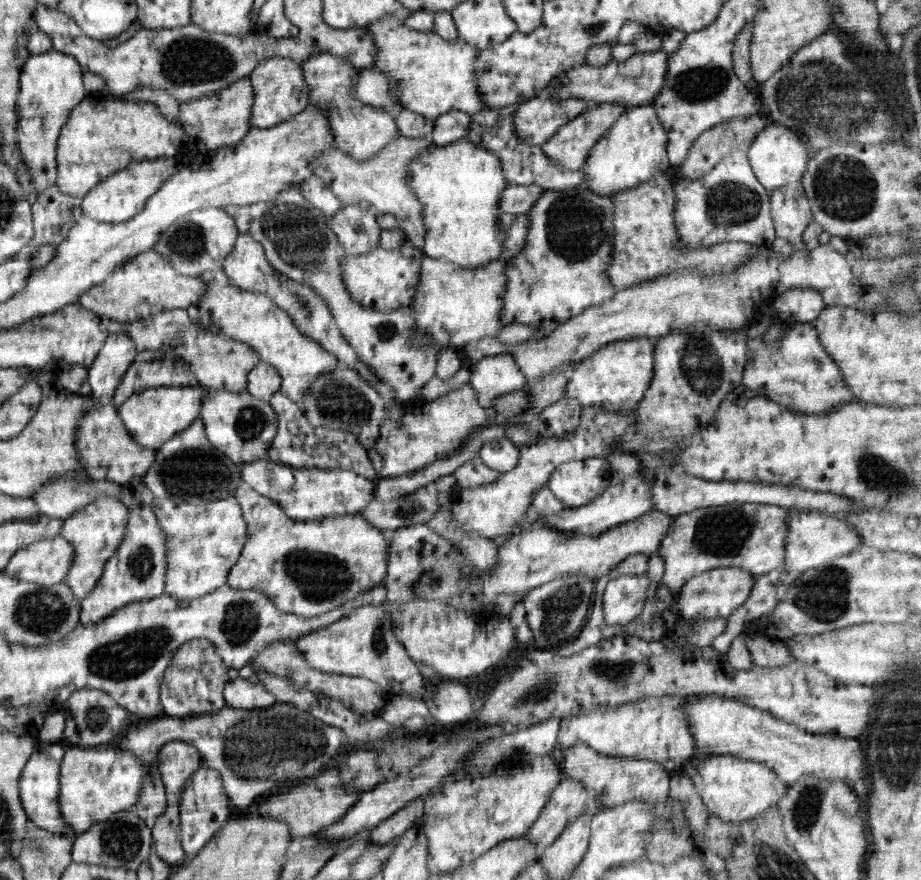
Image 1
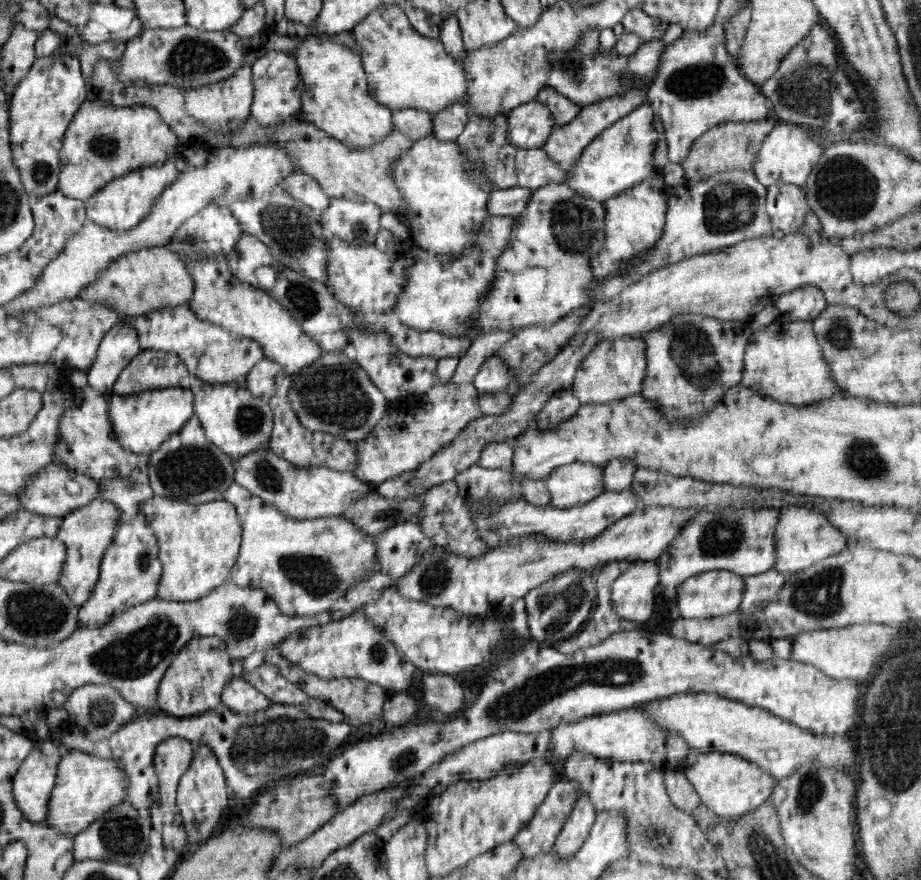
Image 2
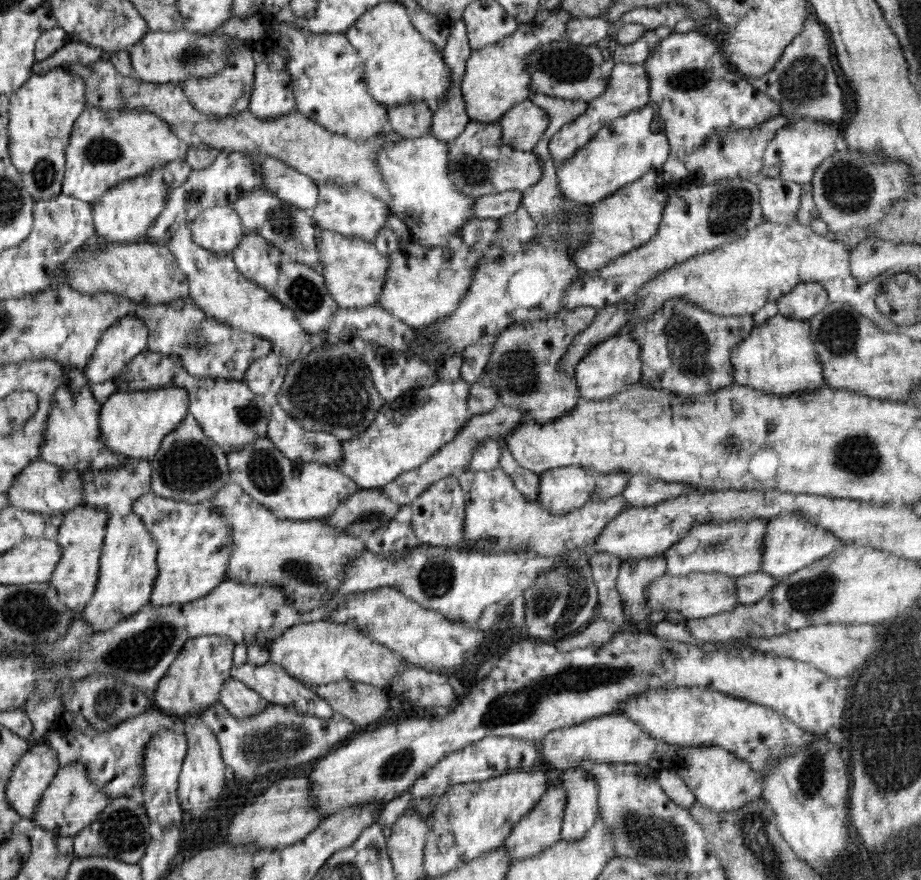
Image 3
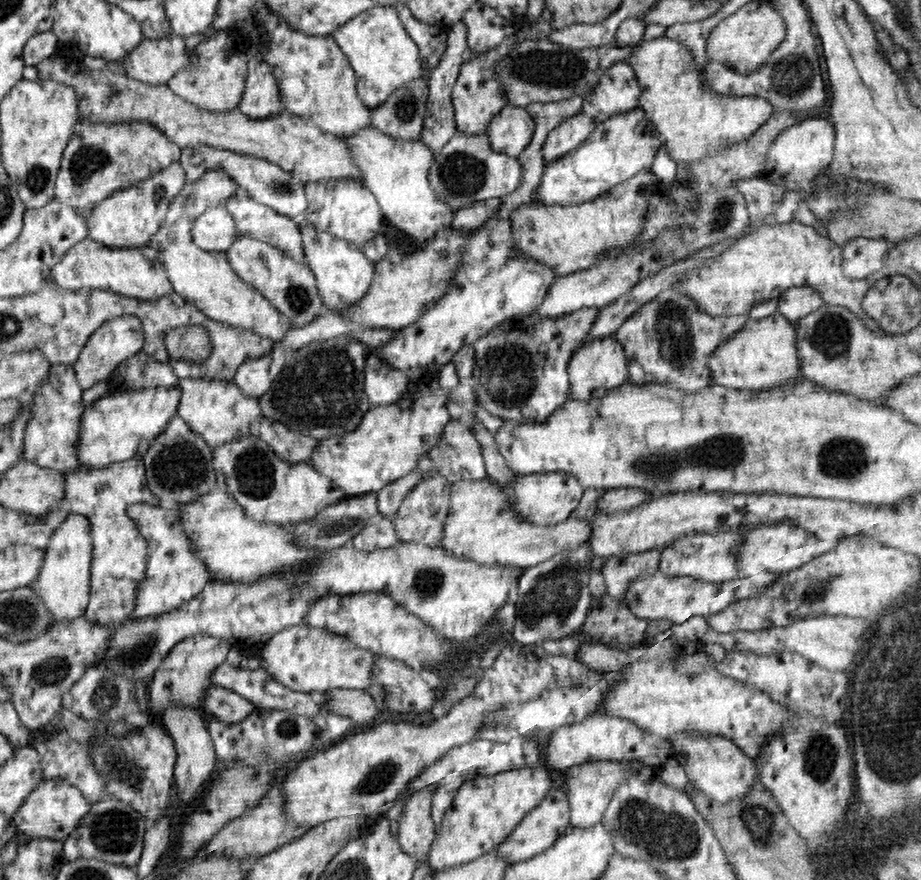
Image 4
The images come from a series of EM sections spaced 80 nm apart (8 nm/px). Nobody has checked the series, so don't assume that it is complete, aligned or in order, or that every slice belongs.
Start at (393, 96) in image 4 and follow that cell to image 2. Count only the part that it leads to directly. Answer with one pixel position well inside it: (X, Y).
(413, 123)

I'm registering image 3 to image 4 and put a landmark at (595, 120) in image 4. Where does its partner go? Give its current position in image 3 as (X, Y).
(603, 116)

